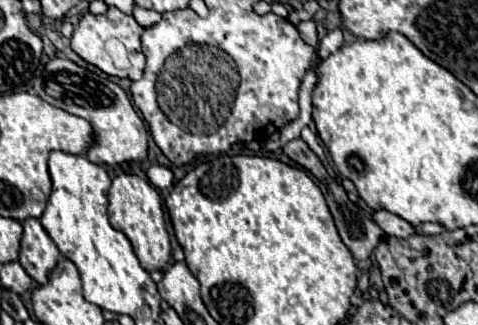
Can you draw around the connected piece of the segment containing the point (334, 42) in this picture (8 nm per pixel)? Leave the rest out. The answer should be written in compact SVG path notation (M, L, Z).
M337 27L327 33L327 35L320 40L318 47L318 57L322 60L326 59L330 54L336 52L344 43L342 30Z

